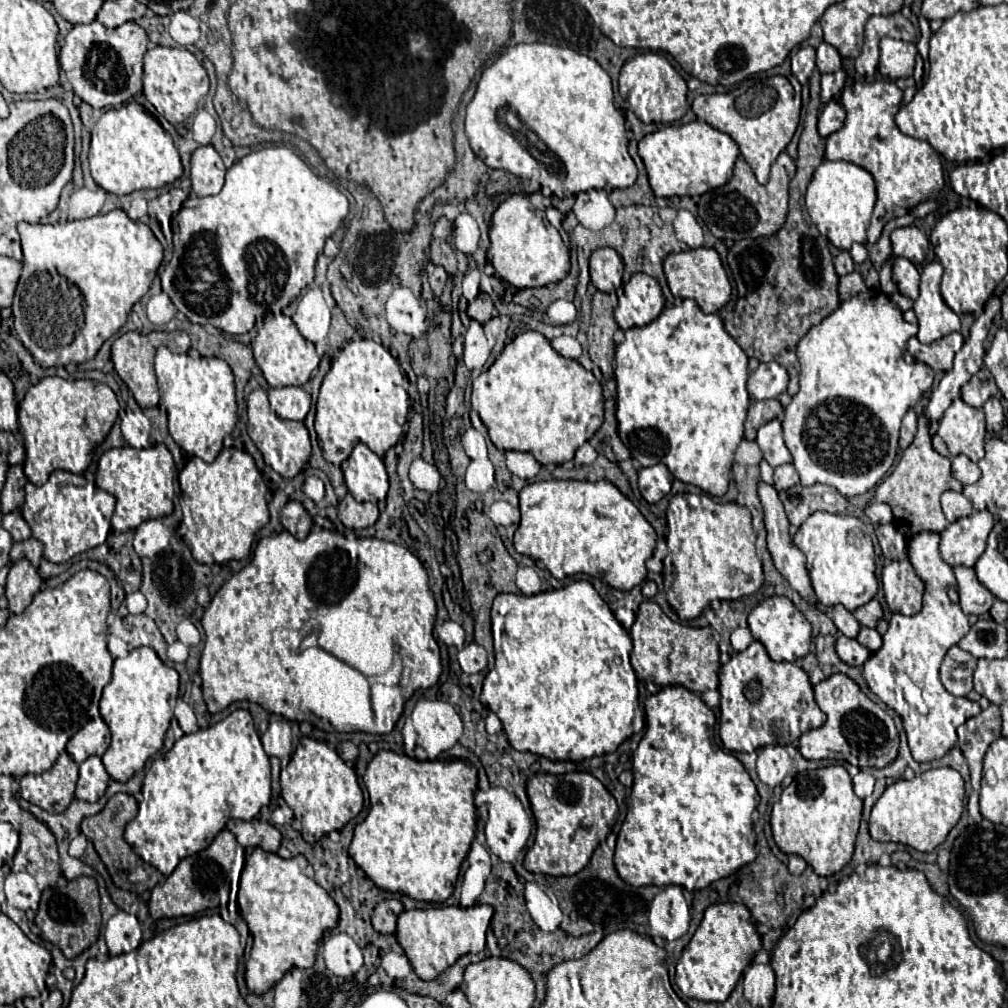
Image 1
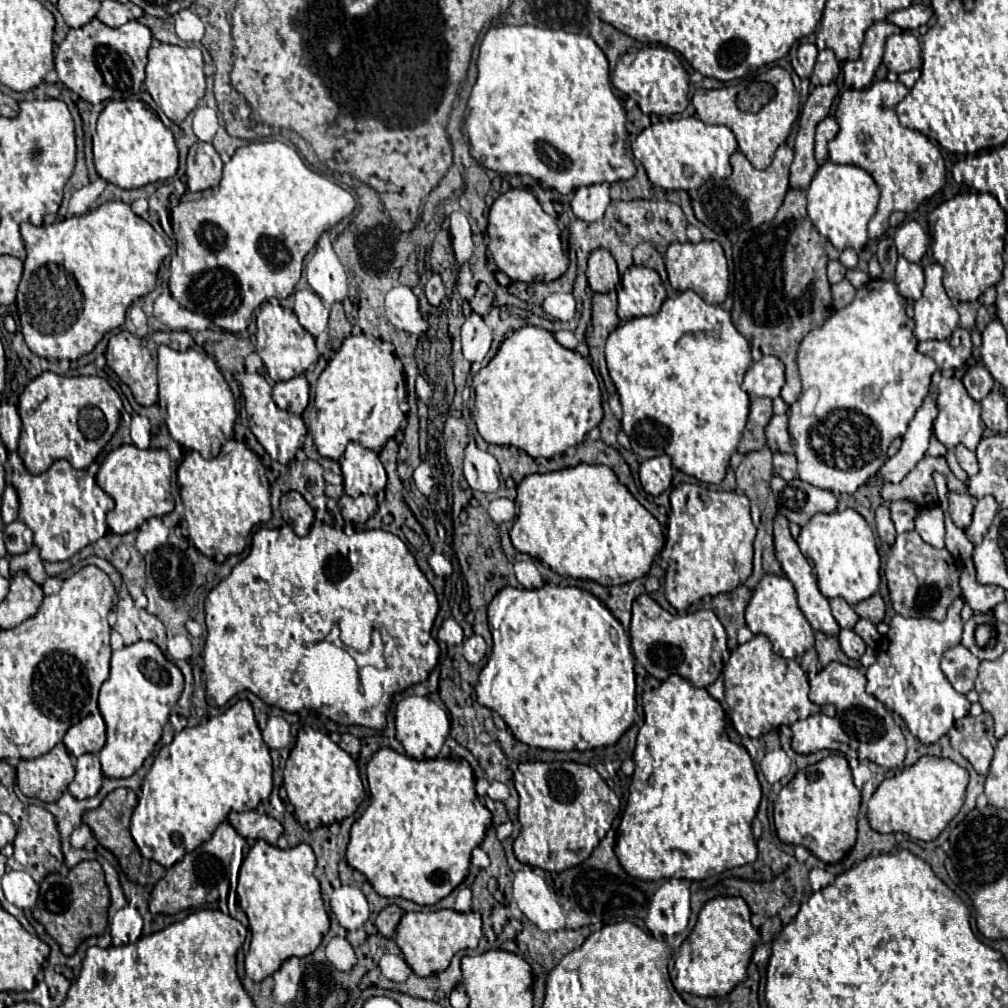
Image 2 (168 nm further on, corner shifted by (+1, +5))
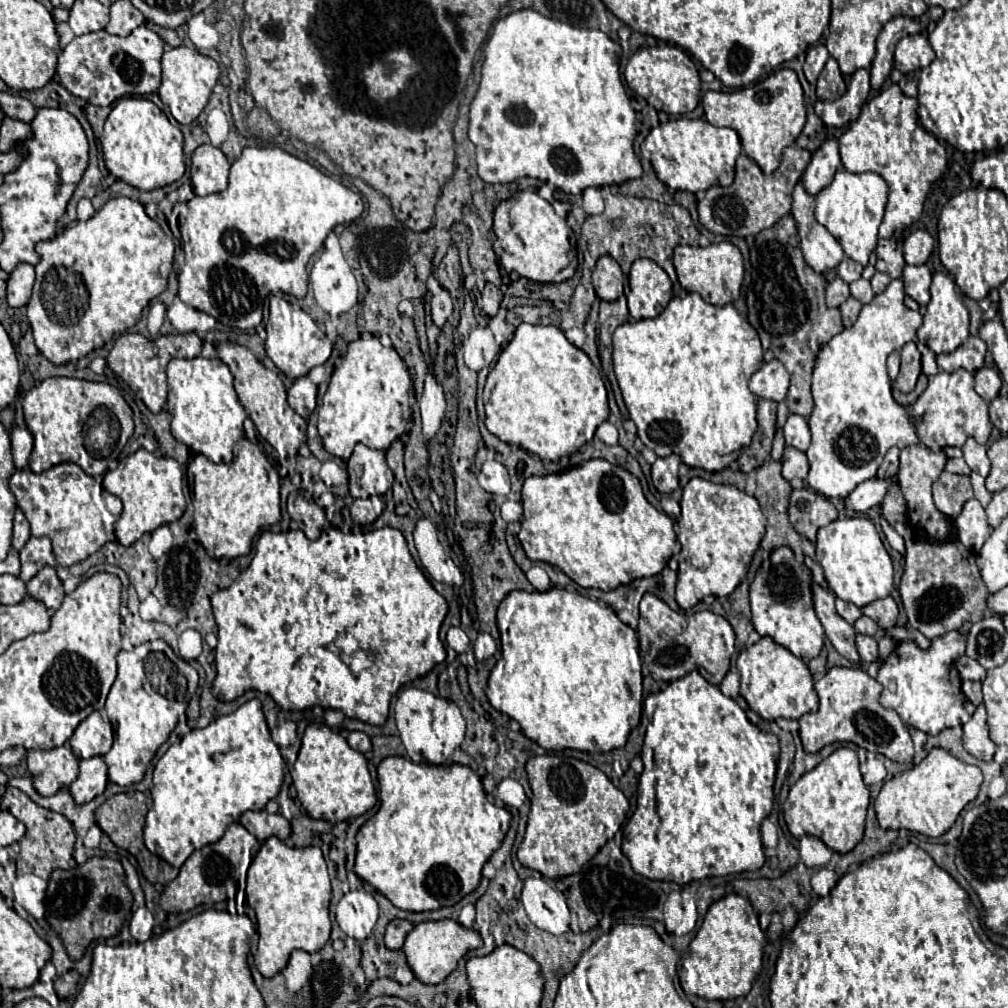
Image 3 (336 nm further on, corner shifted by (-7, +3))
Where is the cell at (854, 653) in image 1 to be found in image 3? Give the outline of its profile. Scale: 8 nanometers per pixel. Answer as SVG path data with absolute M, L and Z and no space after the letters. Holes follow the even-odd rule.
M856 636L856 646L858 646L858 654L862 658L862 662L870 664L878 660L878 640L876 636Z

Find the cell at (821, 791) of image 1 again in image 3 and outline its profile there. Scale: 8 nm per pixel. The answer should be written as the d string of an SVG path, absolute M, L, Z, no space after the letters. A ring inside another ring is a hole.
M842 746L824 758L816 768L802 774L802 778L790 788L788 800L784 802L784 820L792 836L818 836L828 848L844 854L850 852L864 836L868 804L870 792L858 770L858 754L856 750Z

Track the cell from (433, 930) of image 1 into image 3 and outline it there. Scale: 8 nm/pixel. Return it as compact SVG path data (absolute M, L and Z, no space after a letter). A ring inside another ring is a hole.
M440 920L440 922L422 922L414 926L414 930L406 936L402 952L406 954L408 966L412 968L414 976L422 984L440 984L458 966L458 960L466 952L476 950L480 946L482 946L482 938L476 930L462 928L454 920Z

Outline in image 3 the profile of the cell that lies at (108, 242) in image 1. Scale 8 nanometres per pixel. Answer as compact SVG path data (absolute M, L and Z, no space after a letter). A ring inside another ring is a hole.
M124 196L110 198L90 220L76 222L54 240L40 242L36 252L42 260L36 264L36 284L28 302L28 320L38 350L52 364L78 360L92 350L102 348L116 332L132 328L140 320L148 302L166 290L174 262L174 242L152 218L148 218L140 202Z

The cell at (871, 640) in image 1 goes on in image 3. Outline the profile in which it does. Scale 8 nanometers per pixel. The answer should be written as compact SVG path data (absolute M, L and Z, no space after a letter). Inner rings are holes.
M860 616L860 618L854 622L854 630L856 630L858 634L874 636L874 634L878 632L878 626L876 626L876 622L874 622L872 618L868 618L868 616Z

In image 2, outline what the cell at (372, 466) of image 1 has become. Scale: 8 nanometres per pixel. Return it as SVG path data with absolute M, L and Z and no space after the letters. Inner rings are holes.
M350 442L340 458L344 490L352 498L362 494L376 496L386 486L384 466L374 450L368 450L360 442Z

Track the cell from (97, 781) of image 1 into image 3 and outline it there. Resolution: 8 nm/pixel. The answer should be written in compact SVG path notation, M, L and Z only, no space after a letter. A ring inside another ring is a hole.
M94 756L90 760L80 760L80 774L68 786L72 798L78 804L86 804L92 798L100 796L108 784L108 770L102 756Z

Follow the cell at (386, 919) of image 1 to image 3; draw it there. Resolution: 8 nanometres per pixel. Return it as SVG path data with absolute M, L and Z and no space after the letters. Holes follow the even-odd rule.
M392 920L386 928L386 948L400 950L404 944L404 938L414 926L408 920Z

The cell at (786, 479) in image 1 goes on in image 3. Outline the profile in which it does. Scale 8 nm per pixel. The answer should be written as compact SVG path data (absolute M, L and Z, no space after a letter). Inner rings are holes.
M786 446L784 450L784 456L782 456L782 476L786 480L804 480L808 476L808 458L804 452L792 448L792 446Z

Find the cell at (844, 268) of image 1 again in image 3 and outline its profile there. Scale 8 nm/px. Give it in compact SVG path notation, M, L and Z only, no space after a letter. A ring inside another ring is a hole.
M834 278L826 288L826 306L838 308L844 300L848 300L848 296L850 296L848 284L844 284L840 278Z

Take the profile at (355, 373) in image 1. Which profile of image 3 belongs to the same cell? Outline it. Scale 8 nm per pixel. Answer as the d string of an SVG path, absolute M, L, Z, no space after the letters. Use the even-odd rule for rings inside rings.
M384 335L384 345L376 336L354 340L348 344L342 364L334 370L318 412L318 432L324 448L332 456L348 460L358 442L376 450L386 450L406 432L412 378L404 360L394 348L388 348L388 344L388 335Z

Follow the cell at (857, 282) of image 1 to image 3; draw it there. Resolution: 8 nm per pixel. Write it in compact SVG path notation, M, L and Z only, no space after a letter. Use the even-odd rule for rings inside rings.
M850 296L850 298L840 306L840 310L842 310L842 324L844 324L846 328L850 328L850 326L856 322L856 318L858 318L858 314L860 314L860 310L862 310L862 304L860 304L854 296Z

